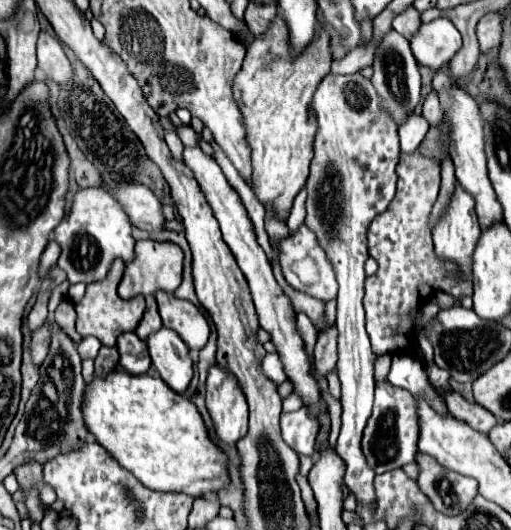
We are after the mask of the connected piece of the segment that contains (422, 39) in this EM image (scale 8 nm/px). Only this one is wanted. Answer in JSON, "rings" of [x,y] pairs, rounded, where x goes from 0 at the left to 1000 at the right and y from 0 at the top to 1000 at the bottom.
{"rings":[[[871,30],[828,45],[820,64],[804,72],[808,106],[816,109],[816,117],[840,125],[847,136],[879,117],[898,91],[902,64]]]}

